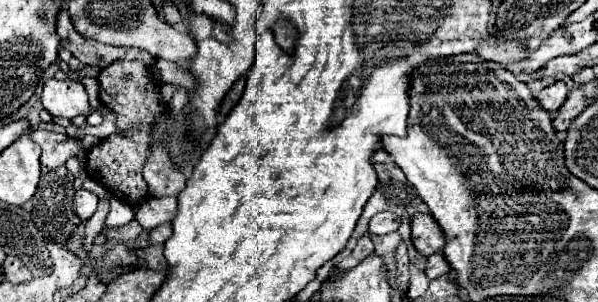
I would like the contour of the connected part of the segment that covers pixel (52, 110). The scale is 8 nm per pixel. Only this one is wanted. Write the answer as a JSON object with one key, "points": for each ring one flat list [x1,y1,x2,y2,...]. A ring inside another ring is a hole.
{"points":[[50,79,44,85,42,97,40,97,44,109,54,117,66,117,74,119,78,115,88,117,92,113,92,107,88,103,88,93,82,83,76,81,58,81]]}

